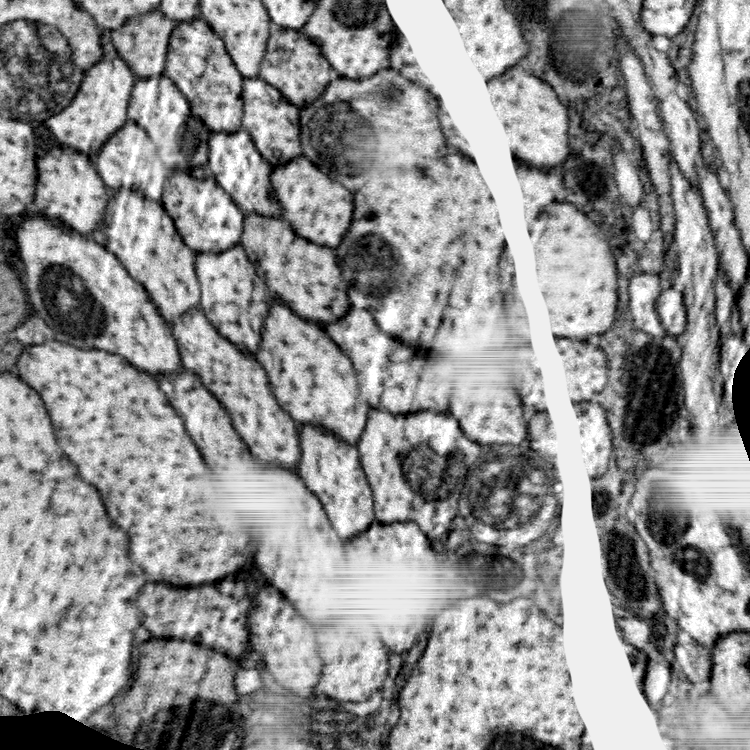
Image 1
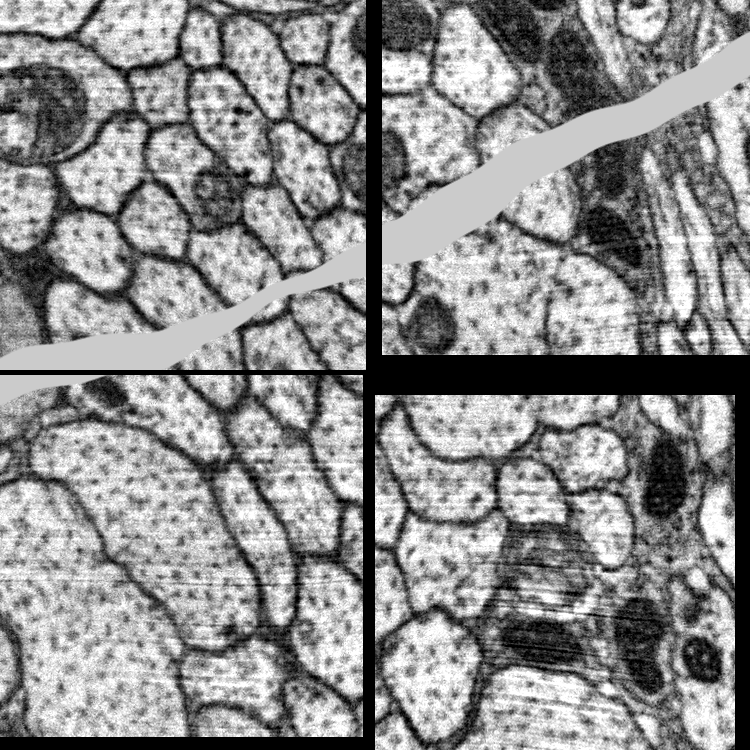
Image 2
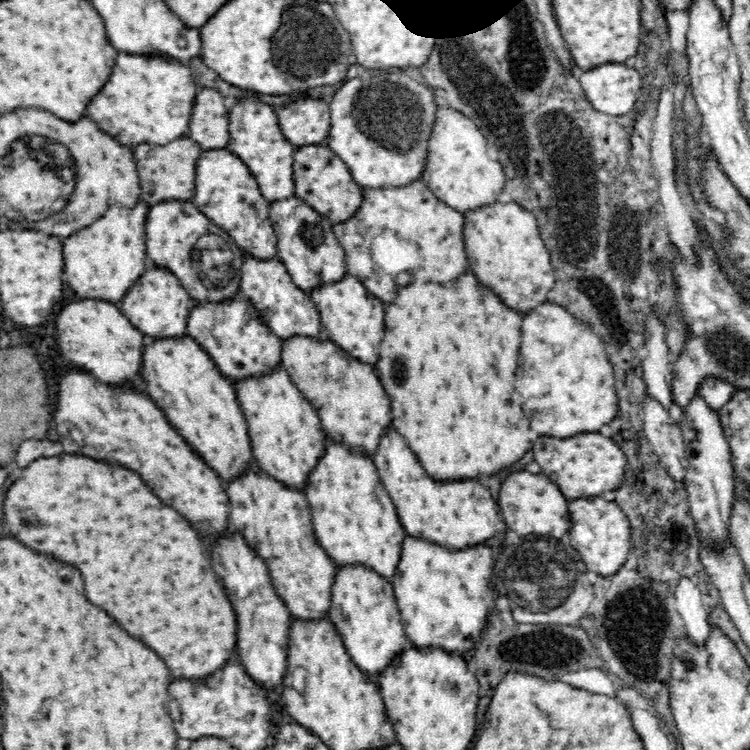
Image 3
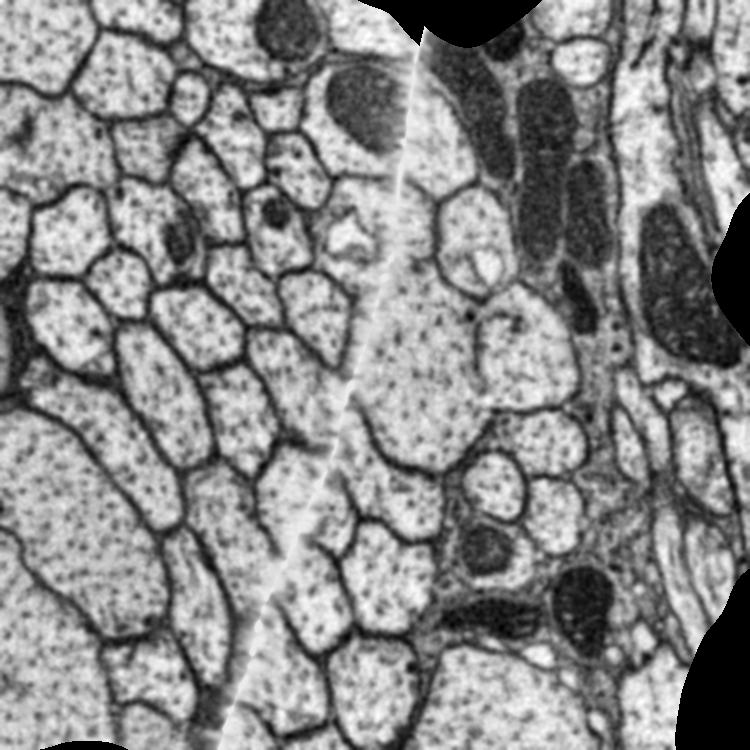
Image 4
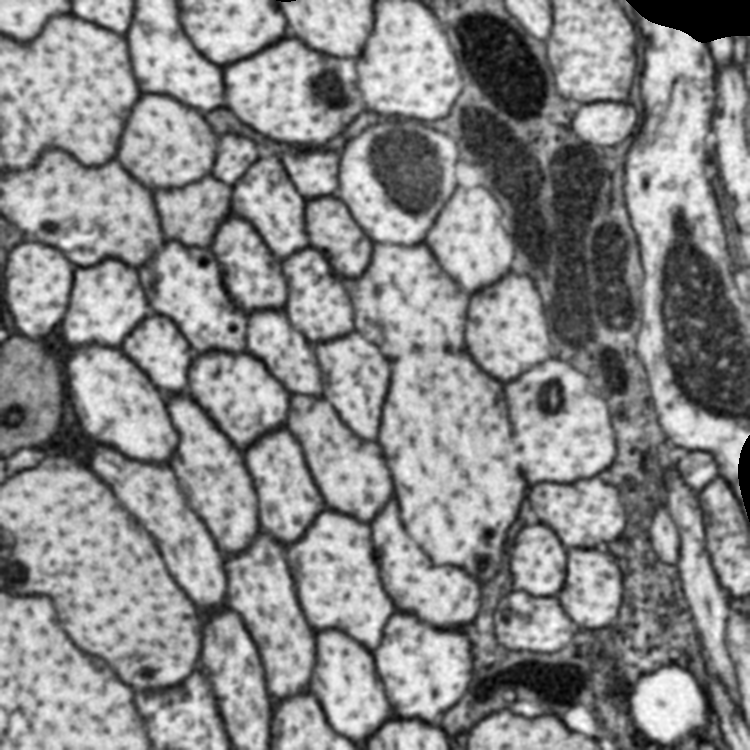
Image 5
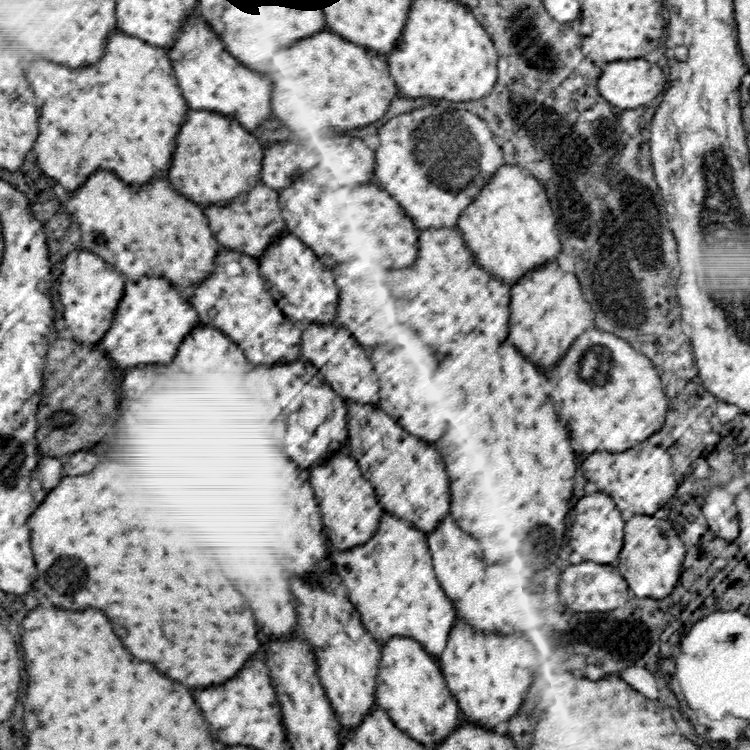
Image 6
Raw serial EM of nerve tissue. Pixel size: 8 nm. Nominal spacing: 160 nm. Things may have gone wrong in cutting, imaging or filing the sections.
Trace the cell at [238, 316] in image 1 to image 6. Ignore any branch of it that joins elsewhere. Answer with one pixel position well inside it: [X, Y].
[351, 516]

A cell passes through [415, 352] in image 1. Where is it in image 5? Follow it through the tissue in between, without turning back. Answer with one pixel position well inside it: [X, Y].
[444, 598]

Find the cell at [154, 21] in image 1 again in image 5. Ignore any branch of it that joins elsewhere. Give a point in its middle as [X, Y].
[192, 216]

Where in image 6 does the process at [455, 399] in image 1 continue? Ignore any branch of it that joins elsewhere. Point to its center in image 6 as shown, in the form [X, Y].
[597, 534]

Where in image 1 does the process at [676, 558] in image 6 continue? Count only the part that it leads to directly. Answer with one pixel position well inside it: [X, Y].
[585, 430]

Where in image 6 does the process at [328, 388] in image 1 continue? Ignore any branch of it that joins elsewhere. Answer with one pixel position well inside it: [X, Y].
[391, 581]

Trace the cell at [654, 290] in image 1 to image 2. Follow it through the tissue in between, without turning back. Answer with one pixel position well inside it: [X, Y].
[663, 410]

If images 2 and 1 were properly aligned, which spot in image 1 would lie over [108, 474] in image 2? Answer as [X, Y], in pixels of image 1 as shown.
[77, 403]

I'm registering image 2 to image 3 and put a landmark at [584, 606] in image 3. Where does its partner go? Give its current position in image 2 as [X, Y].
[593, 605]

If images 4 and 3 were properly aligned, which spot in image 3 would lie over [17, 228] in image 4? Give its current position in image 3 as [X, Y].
[52, 272]

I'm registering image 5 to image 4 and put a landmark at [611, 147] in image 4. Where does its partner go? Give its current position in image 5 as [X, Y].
[644, 212]

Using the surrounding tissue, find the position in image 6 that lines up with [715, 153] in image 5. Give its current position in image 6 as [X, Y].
[749, 108]

